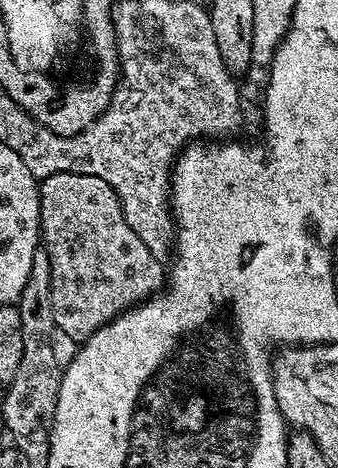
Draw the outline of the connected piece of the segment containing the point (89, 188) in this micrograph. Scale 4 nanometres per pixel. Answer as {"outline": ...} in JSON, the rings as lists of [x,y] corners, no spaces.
{"outline":[[[60,172],[56,176],[41,179],[38,195],[42,221],[40,242],[52,268],[52,312],[57,333],[61,337],[63,334],[71,338],[74,344],[87,342],[119,314],[149,302],[163,289],[163,263],[151,250],[144,248],[144,240],[140,240],[140,236],[128,228],[128,220],[122,215],[122,201],[108,180],[100,180],[100,176]]]}

